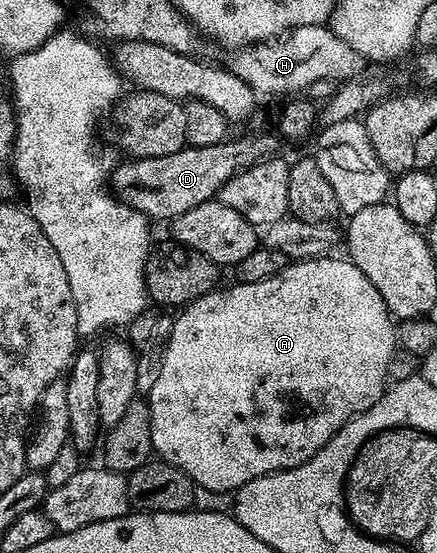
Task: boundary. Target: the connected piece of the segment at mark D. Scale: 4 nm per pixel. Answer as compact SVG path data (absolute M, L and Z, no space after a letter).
M274 133L246 135L243 139L232 137L207 147L187 145L176 153L168 153L164 157L131 158L126 161L130 163L122 163L115 171L113 168L109 172L108 187L114 198L136 209L147 219L173 221L176 217L180 217L180 213L188 213L188 209L196 209L196 205L211 202L233 175L238 175L252 165L277 156L278 142L279 136Z

